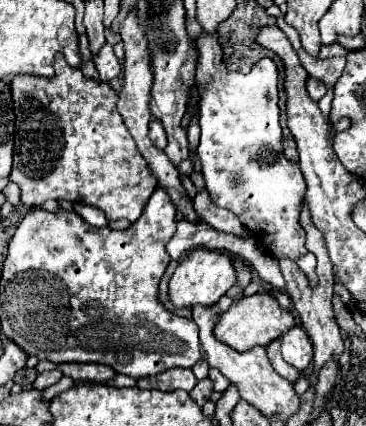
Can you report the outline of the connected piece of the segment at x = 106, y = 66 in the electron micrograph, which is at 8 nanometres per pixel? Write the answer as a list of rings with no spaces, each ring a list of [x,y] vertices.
[[[105,43],[99,49],[97,55],[93,53],[91,59],[93,59],[93,63],[95,63],[97,71],[99,71],[99,79],[101,81],[111,81],[111,79],[115,79],[121,73],[121,65],[119,65],[119,61],[117,61],[117,57],[113,53],[113,47],[109,43]]]

